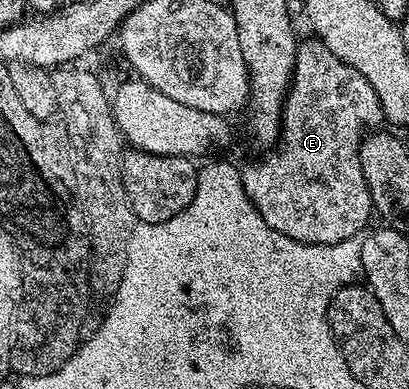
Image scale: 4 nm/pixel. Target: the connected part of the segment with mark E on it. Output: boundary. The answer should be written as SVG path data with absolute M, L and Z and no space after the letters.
M301 41L296 47L296 67L292 69L292 81L284 96L278 141L261 158L241 165L239 171L246 196L254 208L258 208L266 224L299 242L336 244L359 235L368 217L373 217L370 188L360 167L360 143L369 131L385 121L385 117L374 88L370 88L370 80L366 80L358 68L338 60L323 42L311 41Z

